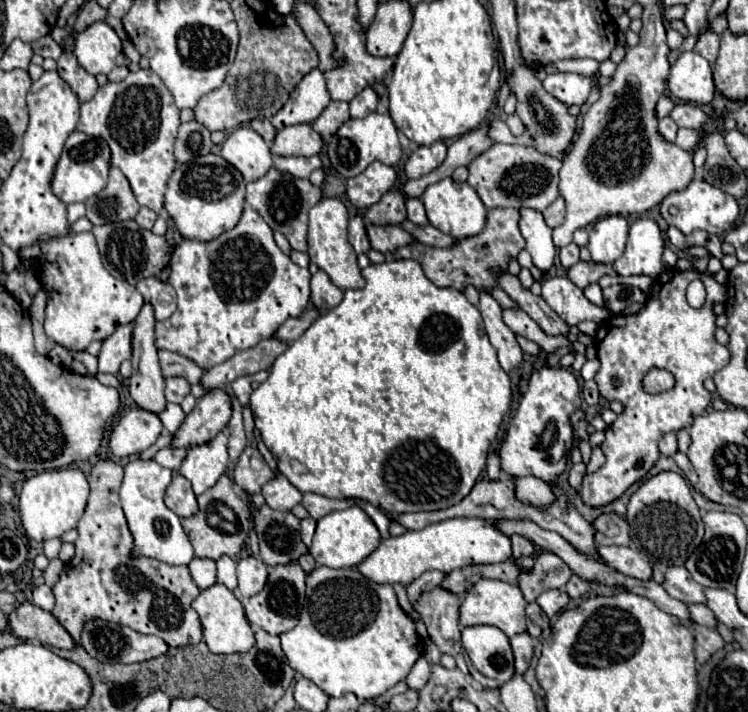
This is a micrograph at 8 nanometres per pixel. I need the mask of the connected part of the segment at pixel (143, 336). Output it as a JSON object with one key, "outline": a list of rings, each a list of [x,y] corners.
{"outline":[[[144,303],[140,315],[136,317],[136,329],[132,339],[132,377],[130,377],[130,395],[138,403],[138,407],[160,415],[166,409],[166,397],[164,397],[164,377],[158,365],[158,355],[154,347],[154,311],[148,303]]]}

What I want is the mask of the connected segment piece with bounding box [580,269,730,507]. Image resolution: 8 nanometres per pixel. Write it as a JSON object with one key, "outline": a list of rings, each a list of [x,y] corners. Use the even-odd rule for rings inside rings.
{"outline":[[[668,269],[654,279],[648,291],[648,301],[640,313],[616,315],[600,323],[594,337],[600,359],[596,383],[600,395],[606,401],[620,401],[624,411],[606,429],[606,441],[602,443],[606,463],[596,473],[586,475],[582,481],[580,495],[584,503],[600,507],[618,499],[658,461],[658,439],[664,433],[690,427],[694,417],[702,415],[712,403],[712,395],[704,389],[704,379],[714,377],[714,373],[730,361],[728,349],[714,339],[716,317],[712,313],[712,305],[724,301],[726,287],[716,283],[712,275]],[[696,277],[700,277],[706,287],[706,303],[702,309],[692,309],[686,301],[686,287]],[[652,367],[666,369],[674,375],[676,385],[672,391],[650,395],[642,389],[642,377]],[[614,377],[622,381],[620,387],[612,387]]]}

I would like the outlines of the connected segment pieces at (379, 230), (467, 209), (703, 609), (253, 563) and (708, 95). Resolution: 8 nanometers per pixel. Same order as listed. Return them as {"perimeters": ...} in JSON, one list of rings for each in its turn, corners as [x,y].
{"perimeters":[[[[366,223],[366,233],[372,243],[372,249],[376,249],[384,255],[392,253],[396,247],[412,243],[412,235],[406,233],[400,225],[384,225],[382,227],[382,225]]],[[[446,177],[430,187],[426,187],[426,191],[422,193],[422,203],[426,207],[428,213],[428,221],[432,225],[436,225],[436,229],[440,229],[442,233],[454,237],[454,239],[466,239],[472,235],[478,235],[484,229],[486,223],[486,205],[480,201],[478,193],[462,181],[454,181],[452,177]]],[[[688,603],[688,611],[696,623],[706,627],[716,627],[716,617],[704,603]]],[[[254,557],[240,559],[238,563],[238,591],[242,597],[252,597],[262,591],[268,579],[268,567]]],[[[694,51],[682,53],[670,69],[668,89],[674,97],[682,101],[708,105],[714,99],[714,81],[710,63]]]]}

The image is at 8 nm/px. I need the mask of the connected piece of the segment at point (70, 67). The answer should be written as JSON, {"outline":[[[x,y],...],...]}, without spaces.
{"outline":[[[62,53],[62,57],[58,59],[58,73],[60,77],[76,91],[80,101],[88,101],[94,97],[98,83],[96,77],[92,77],[78,61],[74,53]]]}

